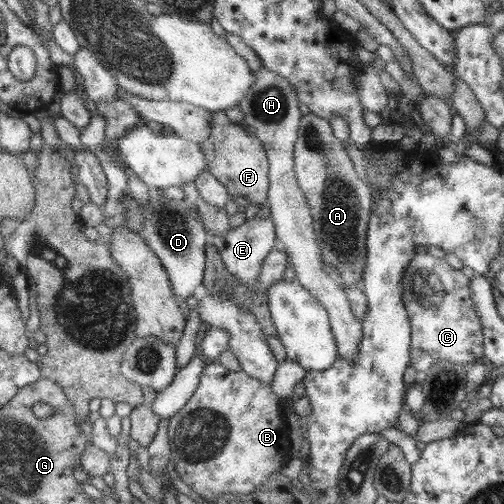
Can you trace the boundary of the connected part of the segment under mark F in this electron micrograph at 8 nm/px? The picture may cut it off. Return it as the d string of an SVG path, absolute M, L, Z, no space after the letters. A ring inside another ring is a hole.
M209 112L209 136L199 144L204 152L205 171L226 186L232 198L245 204L266 204L269 189L269 161L263 143L238 123L231 122L226 112Z

